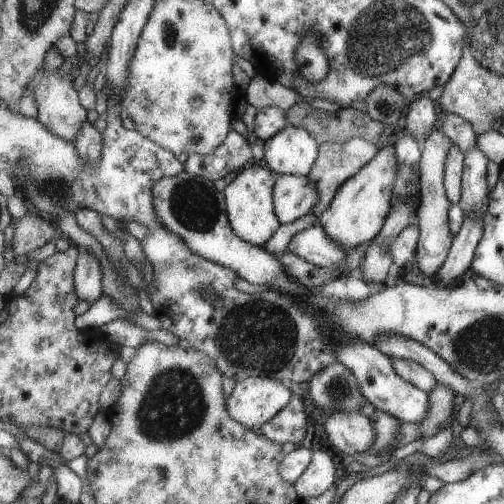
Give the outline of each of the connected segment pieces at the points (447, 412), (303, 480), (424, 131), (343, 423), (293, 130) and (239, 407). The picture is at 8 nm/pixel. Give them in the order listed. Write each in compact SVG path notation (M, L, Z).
M437 382L437 388L433 388L429 392L429 410L427 410L427 418L423 422L419 422L419 430L421 438L427 439L435 436L443 429L445 423L450 422L451 414L453 414L453 398L457 393L453 392L451 386L447 386L445 382Z
M318 450L303 476L295 483L296 491L301 499L315 498L325 494L335 484L335 462L331 452Z
M423 94L421 98L410 103L405 127L420 143L435 130L435 122L439 119L435 103L427 94Z
M331 412L326 415L325 431L338 450L350 455L371 452L377 432L367 416L361 412Z
M288 125L264 142L263 163L277 175L308 176L319 151L318 140L307 128Z
M249 377L235 384L226 398L226 410L241 424L259 429L291 402L291 396L293 392L282 380Z

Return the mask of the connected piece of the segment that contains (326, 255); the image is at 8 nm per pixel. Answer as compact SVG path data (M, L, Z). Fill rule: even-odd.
M318 222L293 236L288 251L319 268L339 268L348 251L337 244Z

